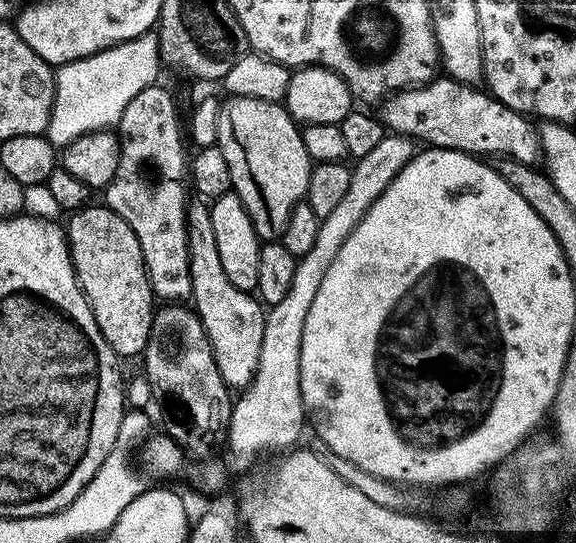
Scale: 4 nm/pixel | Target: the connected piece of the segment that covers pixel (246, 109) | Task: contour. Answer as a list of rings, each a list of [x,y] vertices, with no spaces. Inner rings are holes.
[[[234,95],[221,103],[215,145],[223,153],[227,166],[231,168],[232,194],[237,195],[239,201],[243,201],[255,225],[258,239],[262,241],[280,240],[281,235],[287,229],[287,221],[295,205],[302,202],[309,194],[309,174],[314,169],[314,164],[303,145],[301,127],[291,118],[280,102]]]

